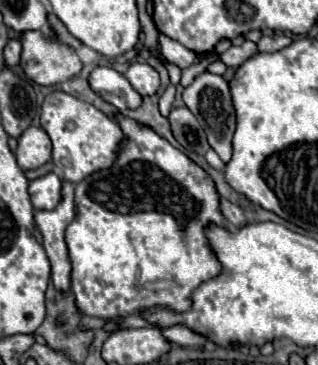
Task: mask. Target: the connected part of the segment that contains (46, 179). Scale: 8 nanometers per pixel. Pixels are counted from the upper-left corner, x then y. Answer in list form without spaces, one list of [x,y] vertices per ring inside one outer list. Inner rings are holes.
[[[56,173],[38,177],[38,179],[30,181],[30,185],[28,185],[30,201],[36,211],[54,209],[60,203],[60,191],[62,191],[62,179]]]

